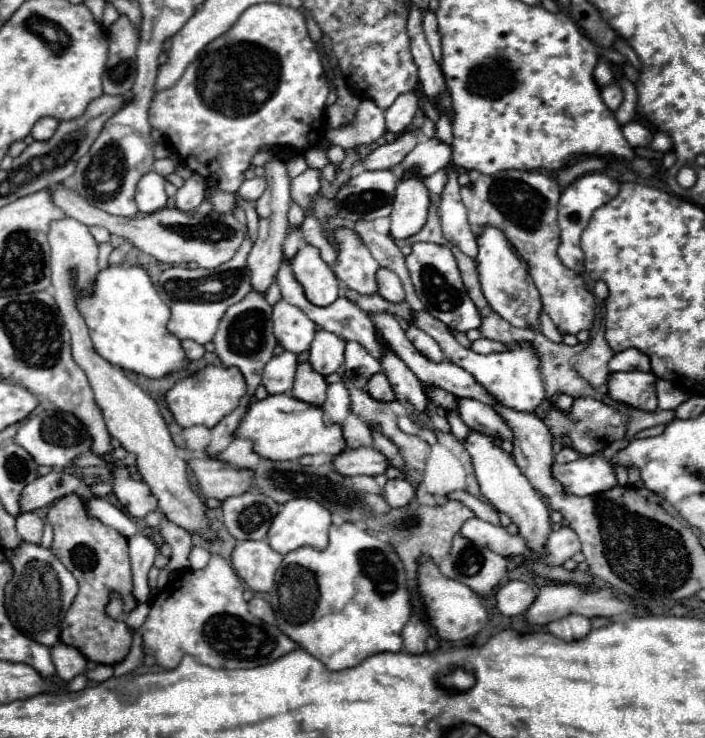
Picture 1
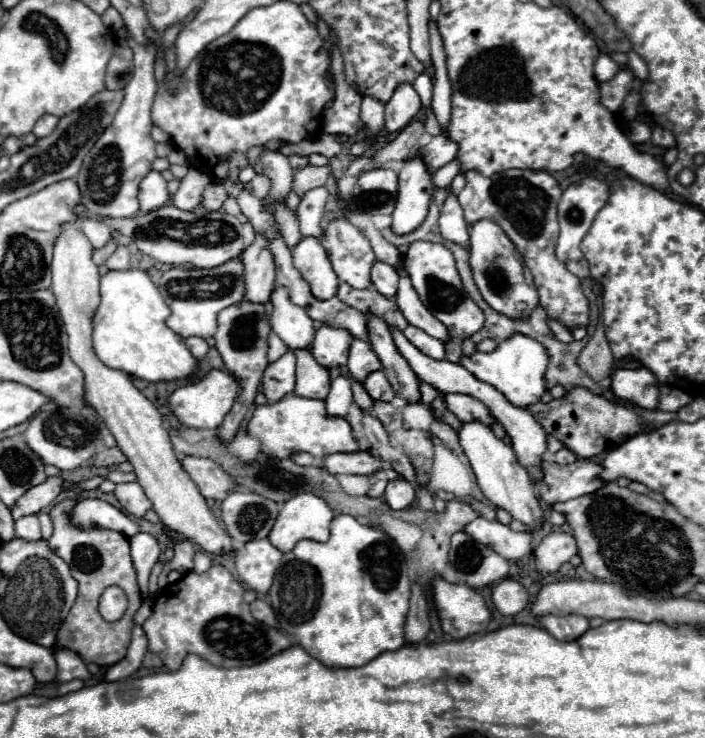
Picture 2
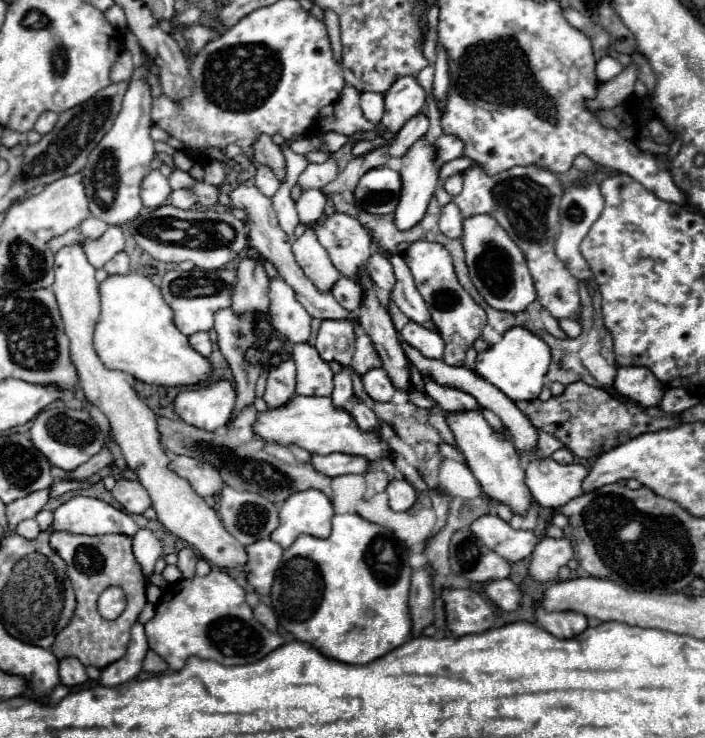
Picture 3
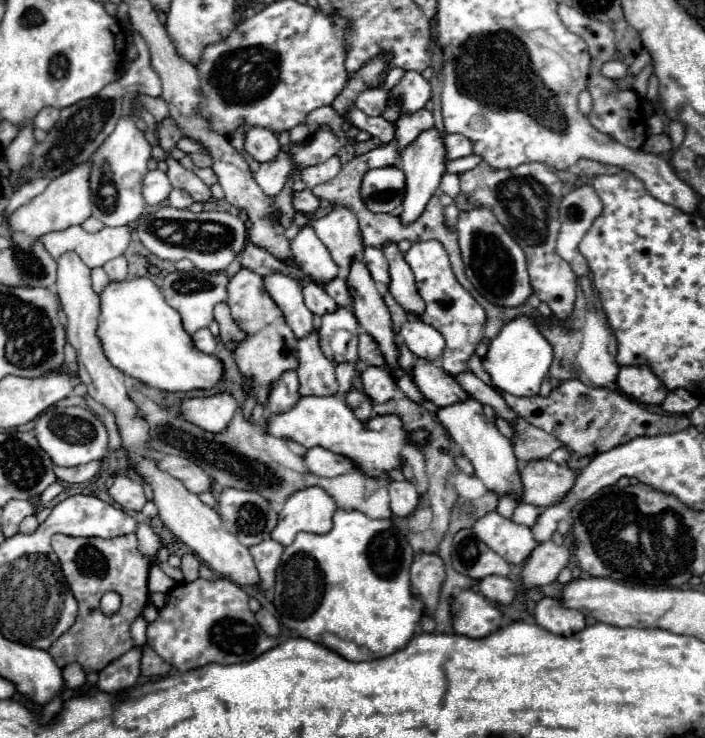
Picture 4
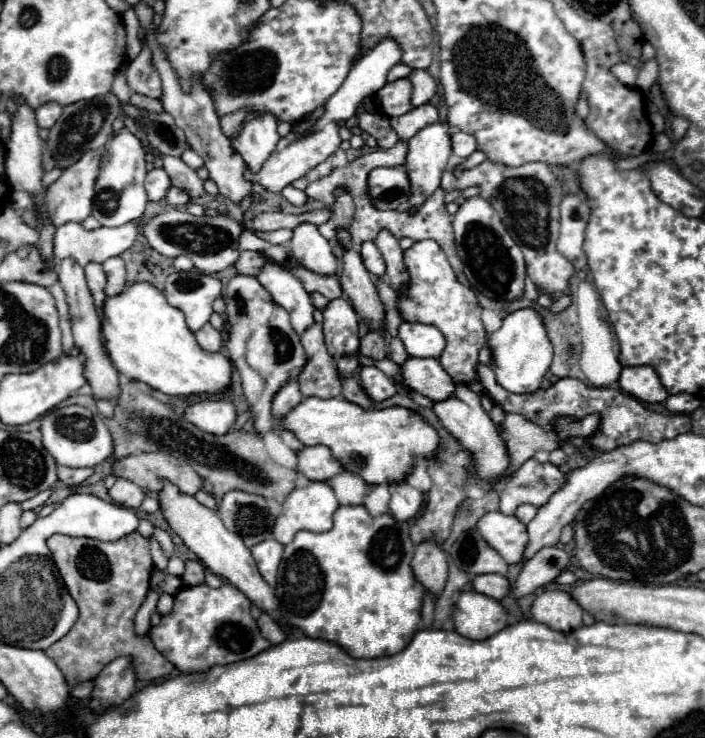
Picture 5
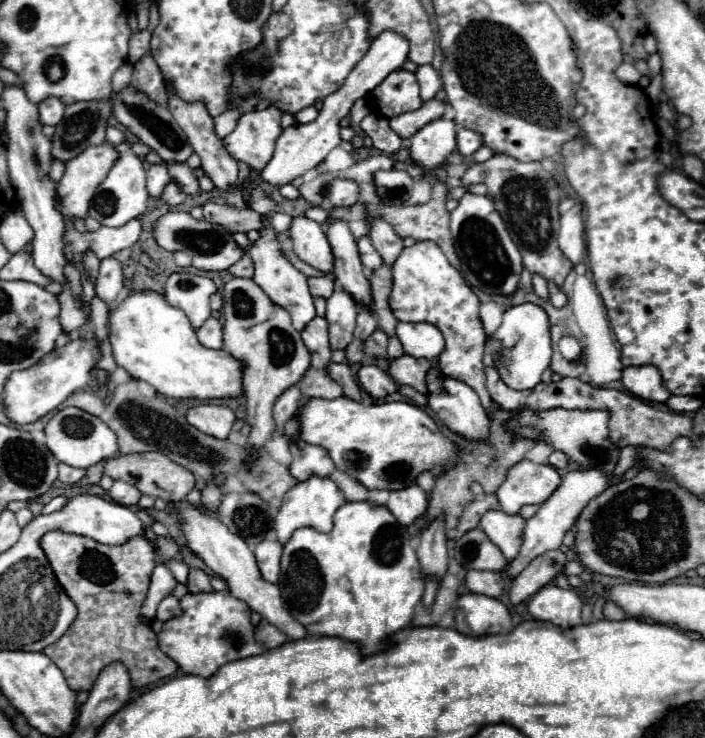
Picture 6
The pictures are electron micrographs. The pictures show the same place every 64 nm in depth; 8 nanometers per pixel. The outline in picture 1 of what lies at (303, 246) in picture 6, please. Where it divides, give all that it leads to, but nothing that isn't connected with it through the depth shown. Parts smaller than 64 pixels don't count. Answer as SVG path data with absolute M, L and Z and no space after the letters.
M306 244L300 248L292 258L292 270L312 304L328 306L338 298L340 284L332 268L320 258L320 250L316 246Z

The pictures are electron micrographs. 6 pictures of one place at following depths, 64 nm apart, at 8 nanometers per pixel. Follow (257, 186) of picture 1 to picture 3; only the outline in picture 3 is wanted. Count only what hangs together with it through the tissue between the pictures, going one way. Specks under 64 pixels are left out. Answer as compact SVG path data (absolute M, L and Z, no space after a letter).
M258 166L254 184L260 188L260 192L264 192L264 196L274 196L280 188L280 180L276 180L276 174L268 166Z

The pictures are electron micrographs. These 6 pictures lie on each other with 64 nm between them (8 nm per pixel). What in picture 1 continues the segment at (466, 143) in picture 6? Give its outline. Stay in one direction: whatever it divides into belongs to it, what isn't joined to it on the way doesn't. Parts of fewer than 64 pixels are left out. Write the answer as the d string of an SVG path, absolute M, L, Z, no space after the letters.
M430 138L428 142L418 144L402 160L402 168L404 168L404 172L408 172L416 166L422 176L430 176L430 174L446 168L450 164L450 160L452 160L452 146L438 138Z

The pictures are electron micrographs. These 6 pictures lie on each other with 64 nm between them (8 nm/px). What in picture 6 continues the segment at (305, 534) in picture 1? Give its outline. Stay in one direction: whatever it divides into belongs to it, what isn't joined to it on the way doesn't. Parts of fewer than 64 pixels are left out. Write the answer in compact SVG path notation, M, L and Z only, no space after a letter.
M310 476L308 480L298 482L294 488L290 488L286 492L282 506L280 506L280 512L274 518L274 532L276 532L278 542L284 544L290 538L290 534L302 526L312 526L320 532L330 532L332 530L332 516L344 502L346 502L346 498L344 498L342 490L328 476Z

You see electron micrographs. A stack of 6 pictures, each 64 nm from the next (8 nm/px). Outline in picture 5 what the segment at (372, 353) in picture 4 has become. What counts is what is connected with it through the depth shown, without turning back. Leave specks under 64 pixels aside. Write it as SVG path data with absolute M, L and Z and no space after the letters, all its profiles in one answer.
M370 330L364 338L360 338L360 354L374 360L386 358L388 348L386 348L384 334L380 330Z

